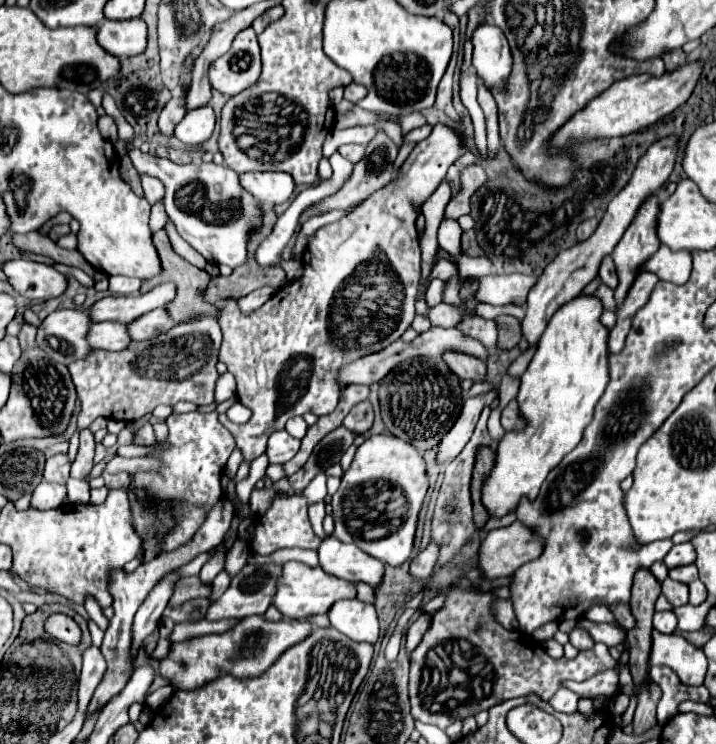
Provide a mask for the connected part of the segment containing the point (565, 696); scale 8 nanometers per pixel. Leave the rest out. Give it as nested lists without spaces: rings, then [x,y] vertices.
[[[558,689],[550,701],[548,701],[556,711],[564,711],[564,713],[574,713],[576,705],[578,705],[578,695],[568,691],[568,689]]]

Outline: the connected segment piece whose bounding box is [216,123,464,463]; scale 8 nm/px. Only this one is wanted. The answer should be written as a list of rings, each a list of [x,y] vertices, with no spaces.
[[[438,123],[432,135],[414,147],[396,181],[364,199],[348,217],[314,233],[302,255],[304,273],[300,279],[282,285],[260,309],[252,311],[250,315],[244,315],[236,301],[216,303],[220,309],[218,323],[224,333],[218,359],[236,377],[238,399],[252,411],[252,419],[246,425],[224,423],[234,435],[236,447],[240,449],[244,461],[250,463],[260,457],[266,451],[270,433],[284,429],[290,417],[304,413],[332,413],[338,403],[338,383],[334,379],[338,369],[358,357],[388,347],[410,327],[416,315],[414,297],[420,285],[420,245],[416,211],[412,205],[422,205],[434,193],[438,183],[446,179],[448,167],[462,155],[462,149],[462,135],[452,127]]]

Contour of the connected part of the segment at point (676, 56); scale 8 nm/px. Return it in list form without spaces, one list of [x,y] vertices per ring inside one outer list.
[[[674,49],[674,53],[666,53],[666,57],[662,57],[662,61],[666,63],[666,69],[676,69],[676,67],[684,65],[688,61],[688,57],[682,49]]]

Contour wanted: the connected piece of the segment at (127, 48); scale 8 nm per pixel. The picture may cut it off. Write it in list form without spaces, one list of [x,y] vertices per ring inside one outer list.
[[[104,19],[96,29],[96,41],[104,51],[118,59],[138,55],[146,49],[146,23],[142,19]]]

